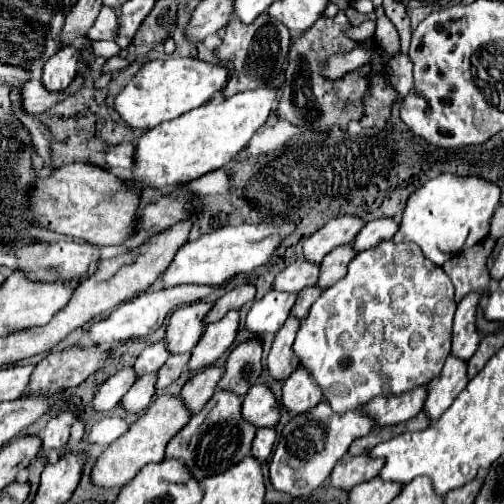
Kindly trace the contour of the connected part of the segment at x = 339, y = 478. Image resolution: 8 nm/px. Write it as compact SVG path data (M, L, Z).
M344 455L336 463L336 467L330 475L330 485L350 491L354 485L376 477L382 467L384 467L384 461L380 461L380 457L370 457L370 455L348 457L348 455Z

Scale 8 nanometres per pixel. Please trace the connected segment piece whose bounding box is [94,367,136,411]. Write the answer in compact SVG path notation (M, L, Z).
M124 367L112 377L106 379L106 383L98 389L94 395L94 409L96 411L110 411L118 405L118 401L128 393L132 383L136 381L136 373L132 367Z

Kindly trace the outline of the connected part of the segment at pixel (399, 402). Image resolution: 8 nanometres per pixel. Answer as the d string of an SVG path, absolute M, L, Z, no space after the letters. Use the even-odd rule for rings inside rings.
M426 385L420 389L412 389L412 393L400 393L398 397L376 397L368 405L364 405L364 413L370 415L376 425L396 425L416 417L424 407Z

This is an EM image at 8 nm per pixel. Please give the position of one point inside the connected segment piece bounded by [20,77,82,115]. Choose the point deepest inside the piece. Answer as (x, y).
(34, 99)

